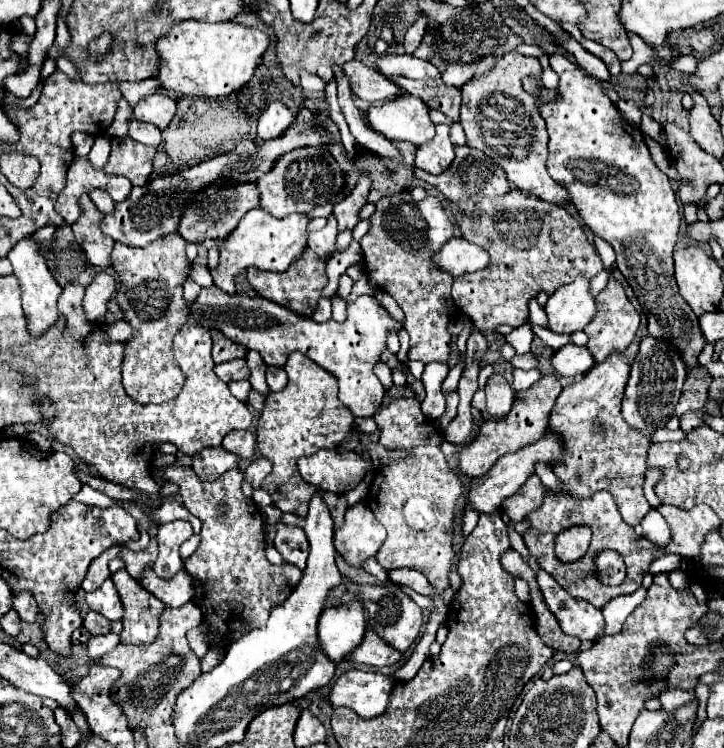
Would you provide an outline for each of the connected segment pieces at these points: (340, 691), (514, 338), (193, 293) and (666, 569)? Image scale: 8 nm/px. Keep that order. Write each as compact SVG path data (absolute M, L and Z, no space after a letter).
M353 668L337 678L329 700L333 708L345 706L357 712L361 718L375 718L387 710L393 686L395 678L391 676Z
M525 322L523 326L511 330L505 340L515 348L516 354L525 354L529 352L529 346L531 346L531 340L533 340L533 332L529 328L529 322Z
M188 277L183 284L183 296L187 304L192 303L197 298L200 290L201 287Z
M667 554L658 558L650 565L649 572L655 576L659 573L669 573L675 569L678 569L681 564L682 556L677 554Z

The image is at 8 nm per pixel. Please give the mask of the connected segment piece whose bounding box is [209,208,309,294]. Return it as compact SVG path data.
M261 208L245 214L241 218L241 224L221 244L219 266L209 270L215 286L225 290L227 294L235 292L233 280L241 272L245 272L249 266L261 268L261 270L271 270L271 272L287 270L289 264L293 260L297 260L307 246L307 224L309 224L309 218L305 218L303 214L289 214L285 218L273 218L271 214L267 214Z

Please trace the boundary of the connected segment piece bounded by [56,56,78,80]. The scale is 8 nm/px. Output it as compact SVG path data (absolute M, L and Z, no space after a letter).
M59 57L56 60L56 67L65 73L71 80L76 80L78 72L75 65L66 57Z

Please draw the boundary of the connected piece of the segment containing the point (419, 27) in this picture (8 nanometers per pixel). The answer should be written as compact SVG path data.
M419 12L419 14L417 14L417 20L409 26L409 30L407 30L407 34L405 34L405 42L403 42L403 44L405 44L405 52L407 52L407 54L413 54L415 48L417 48L417 44L421 44L423 36L425 36L425 26L427 26L425 14Z

